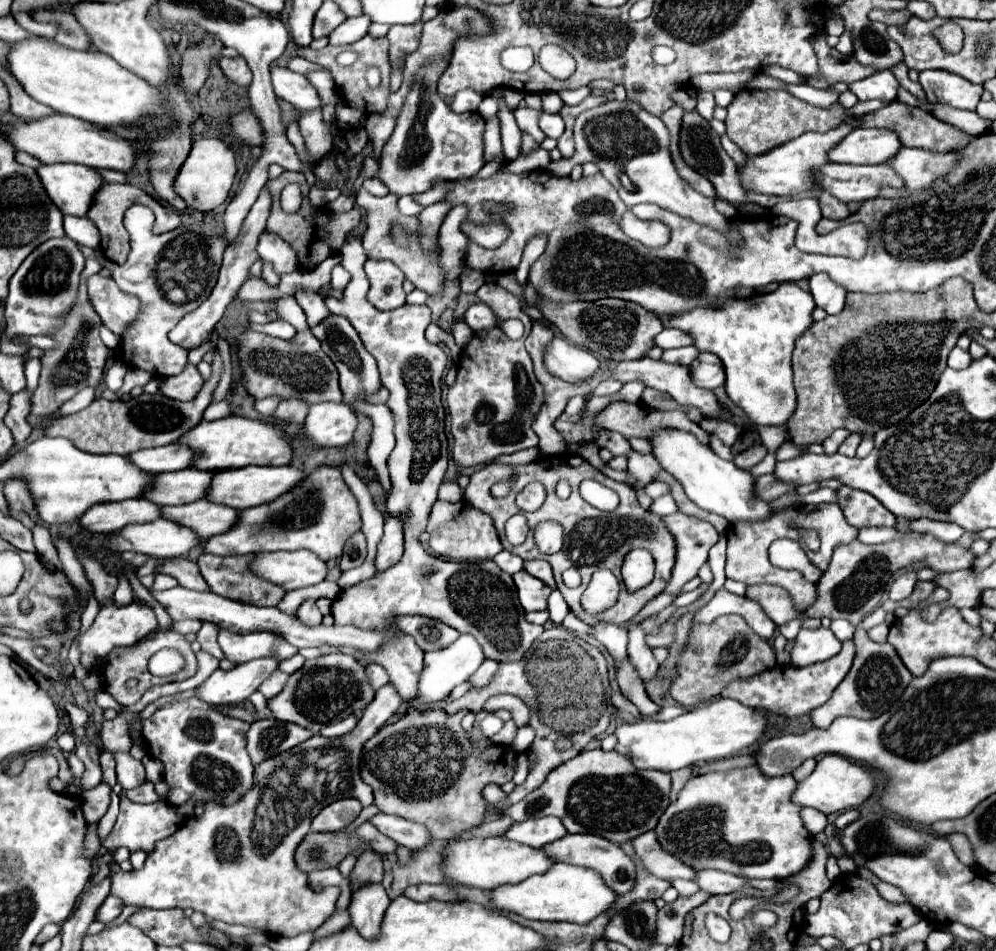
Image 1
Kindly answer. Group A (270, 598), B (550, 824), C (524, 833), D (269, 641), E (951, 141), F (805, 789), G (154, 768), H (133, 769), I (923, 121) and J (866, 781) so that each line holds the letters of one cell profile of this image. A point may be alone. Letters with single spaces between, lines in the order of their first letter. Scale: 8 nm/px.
A
B C
D
E I
F J
G
H

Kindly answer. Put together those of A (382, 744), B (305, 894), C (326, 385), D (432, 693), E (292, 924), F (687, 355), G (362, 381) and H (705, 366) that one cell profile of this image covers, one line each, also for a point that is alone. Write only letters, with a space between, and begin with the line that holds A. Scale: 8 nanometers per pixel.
A
B E
C
D
F
G
H

